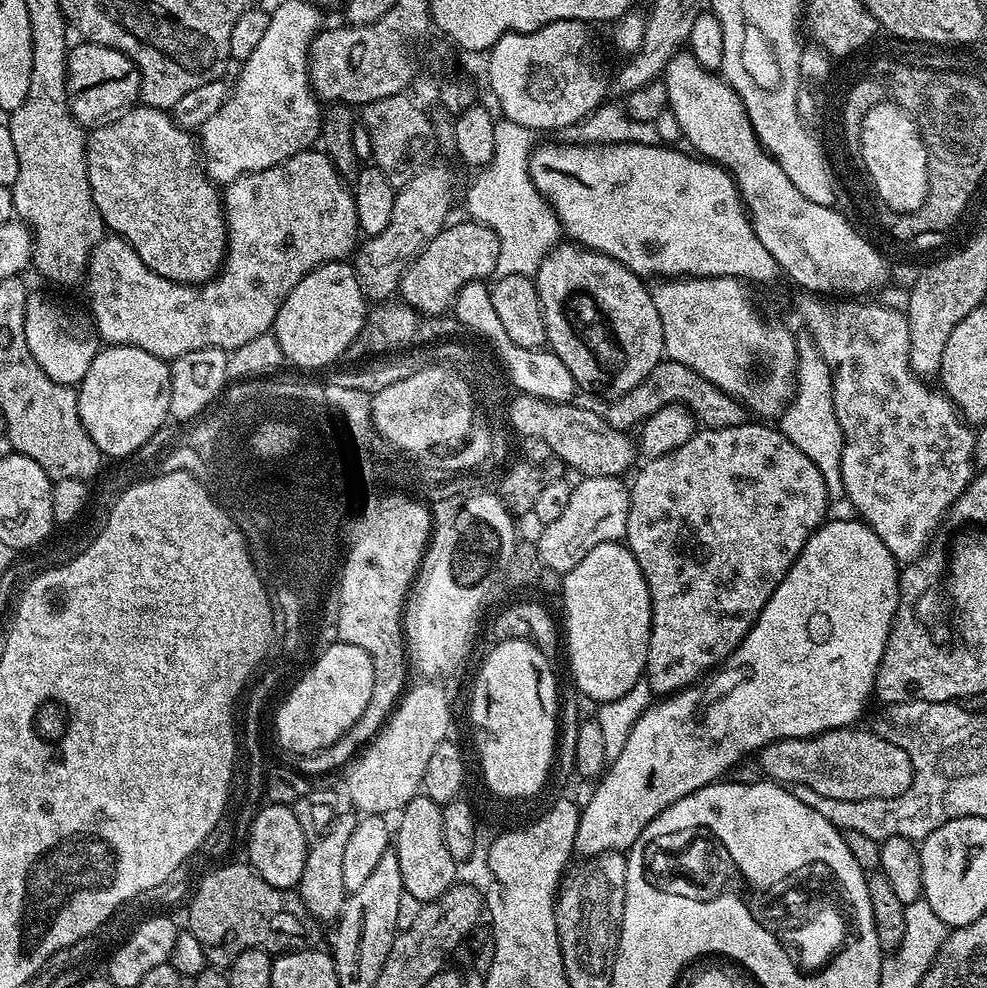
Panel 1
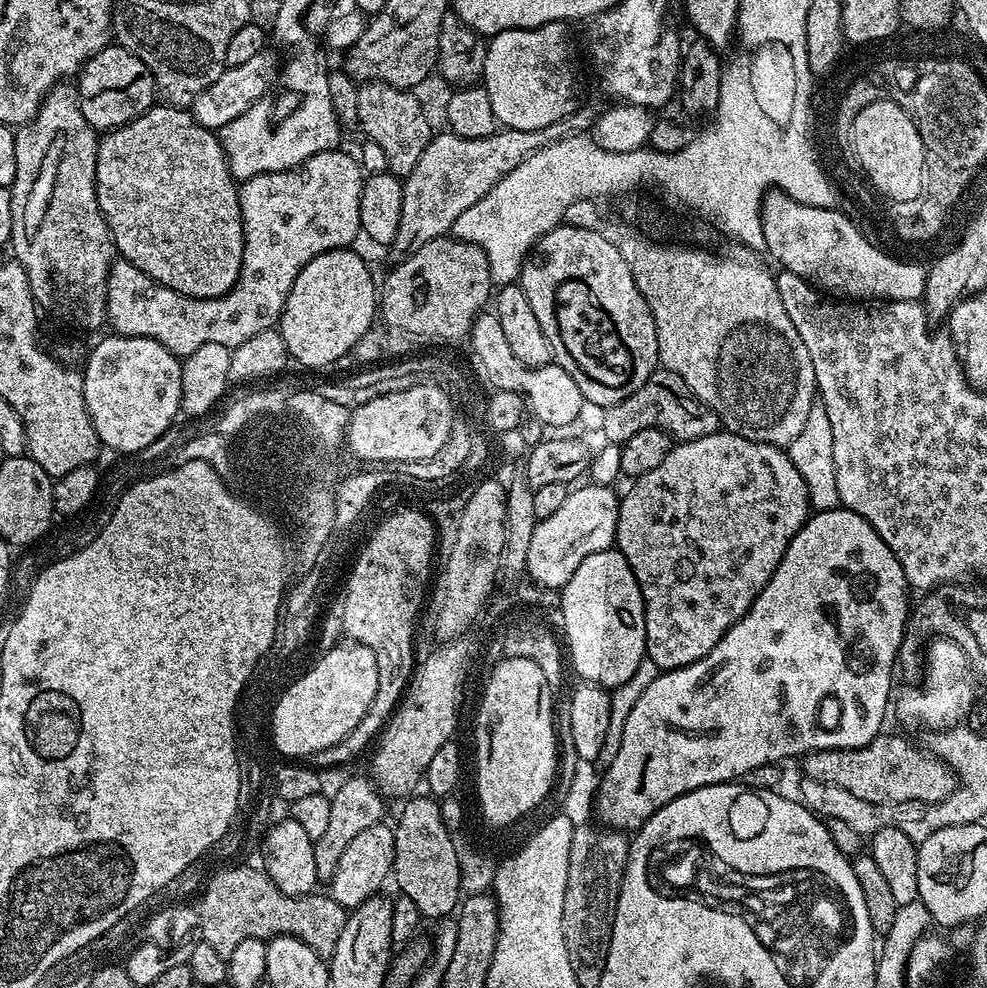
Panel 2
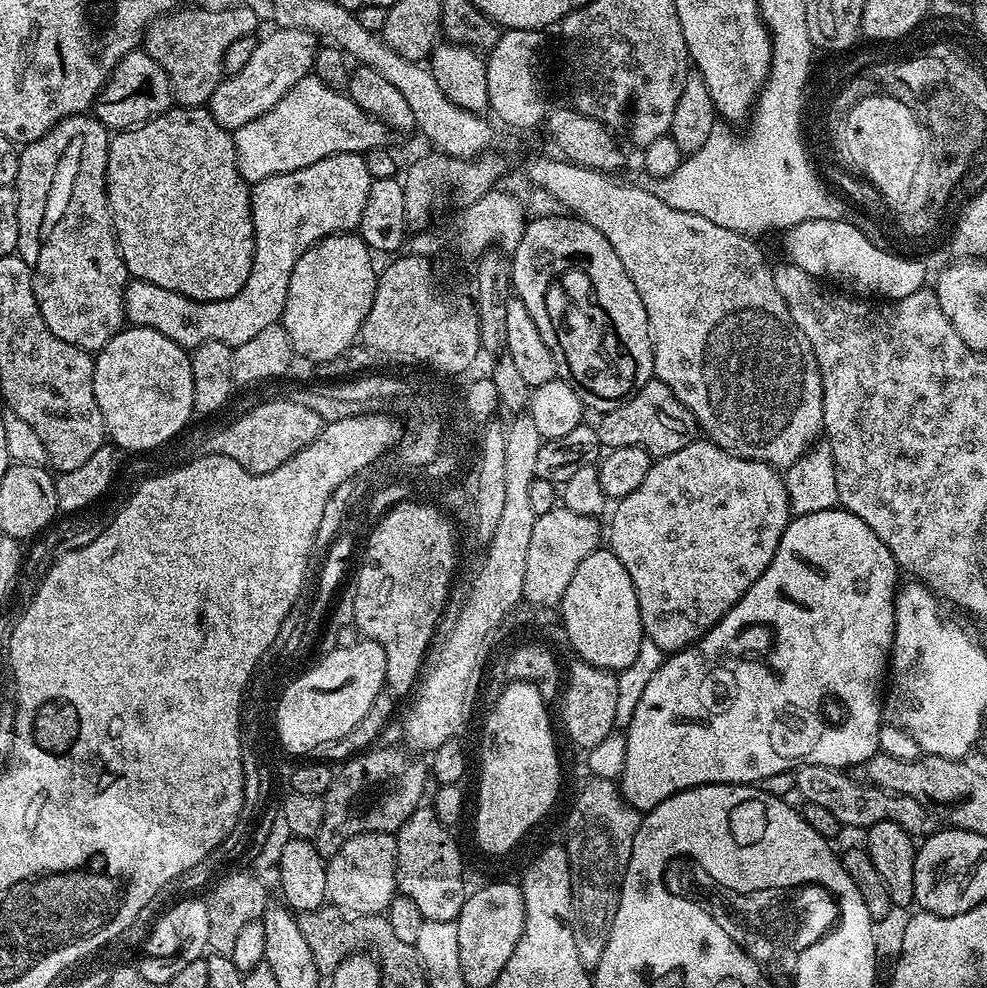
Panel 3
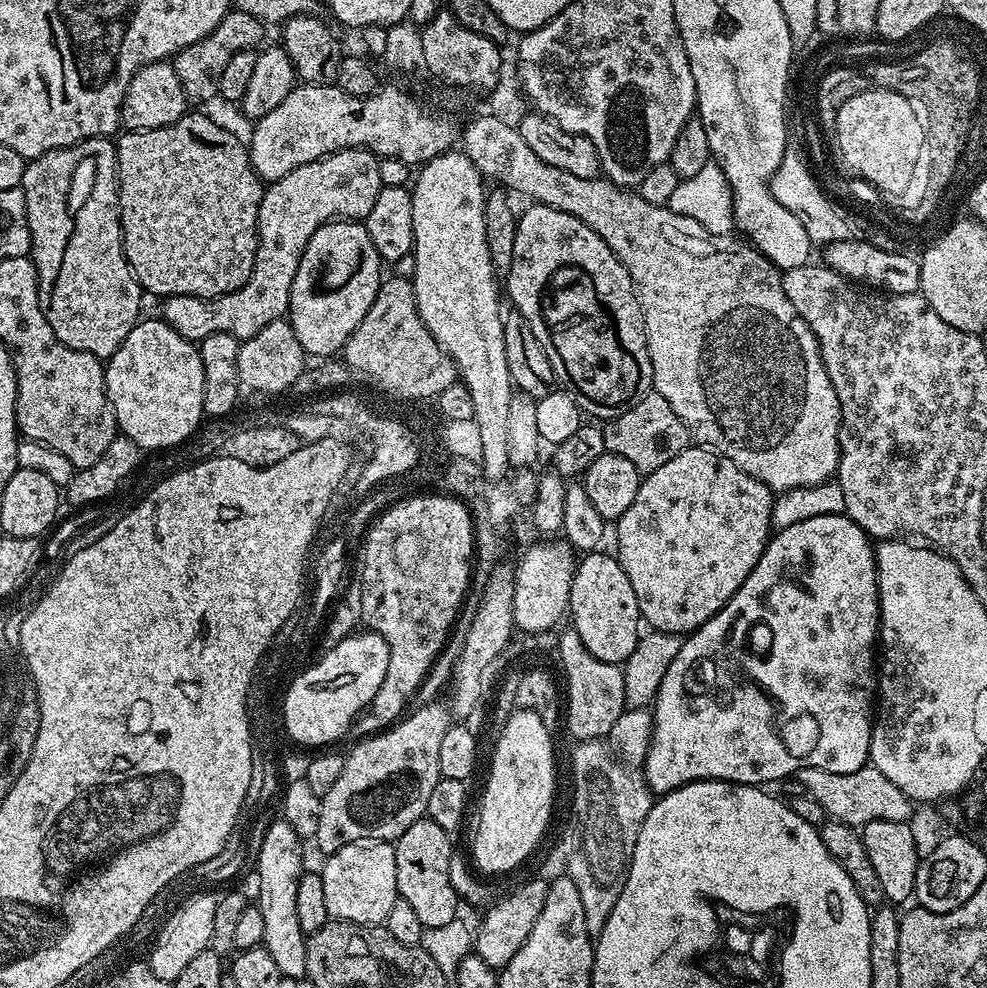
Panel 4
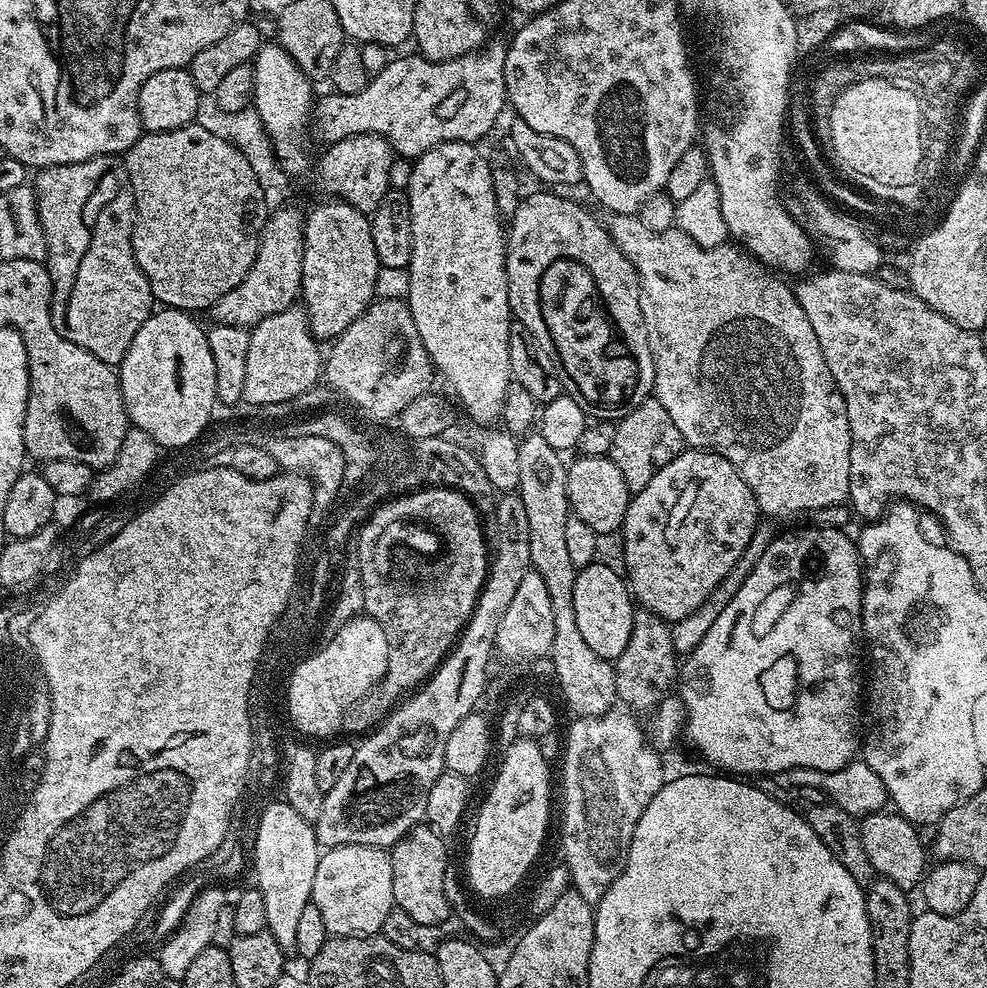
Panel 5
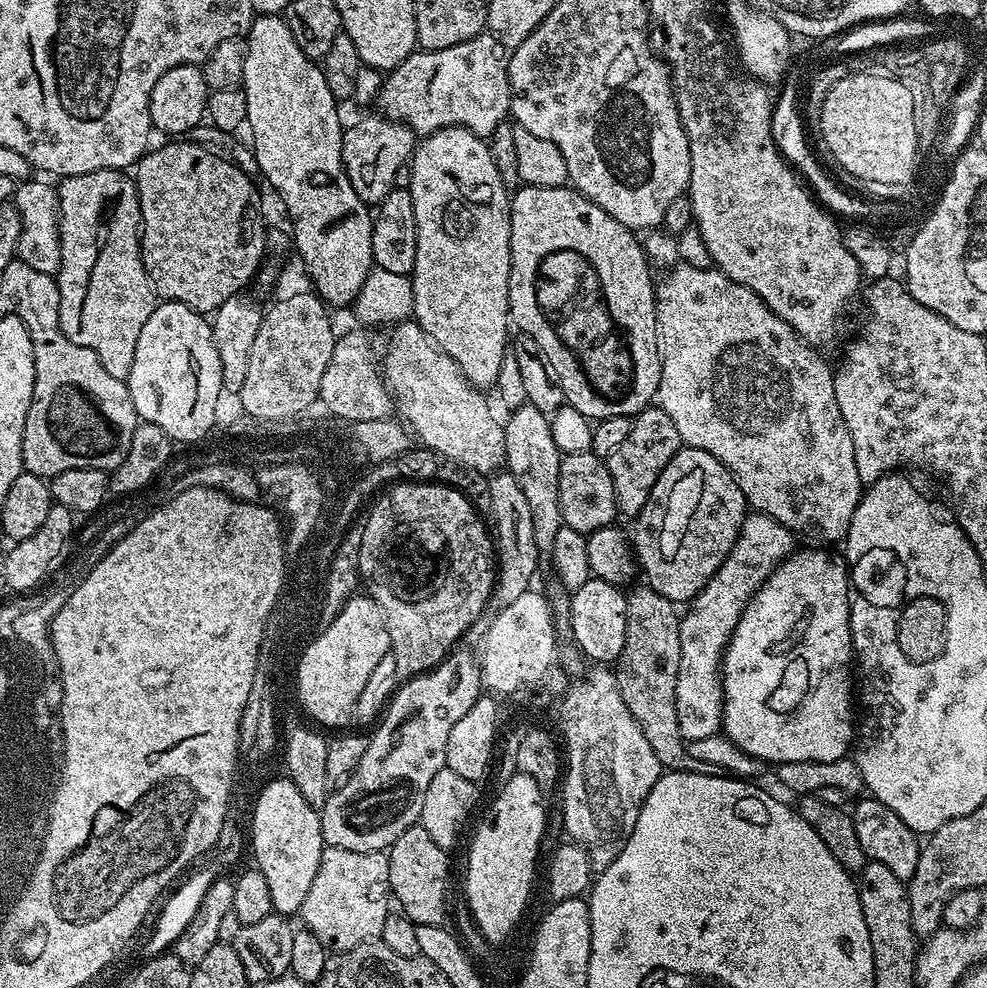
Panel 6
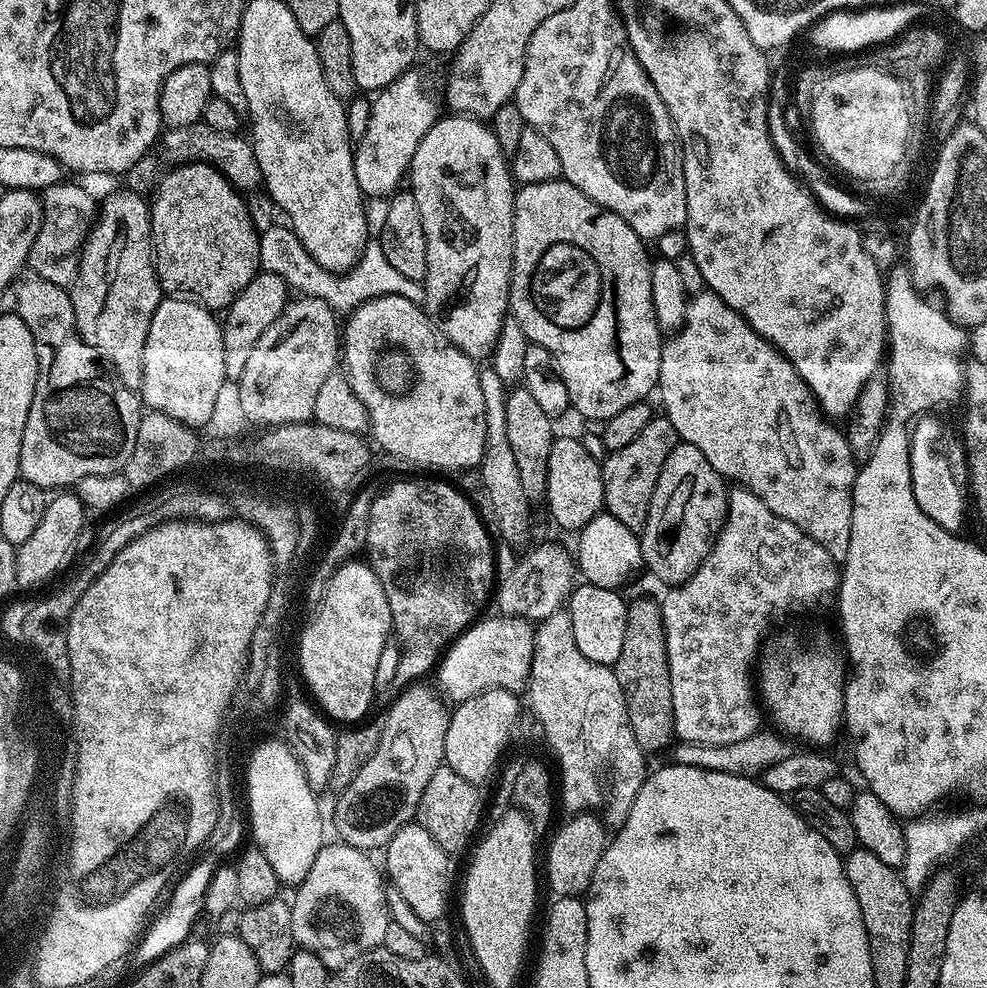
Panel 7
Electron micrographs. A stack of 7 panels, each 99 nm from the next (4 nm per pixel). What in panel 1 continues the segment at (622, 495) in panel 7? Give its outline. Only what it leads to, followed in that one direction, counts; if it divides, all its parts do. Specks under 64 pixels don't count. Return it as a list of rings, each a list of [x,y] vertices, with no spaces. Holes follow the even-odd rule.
[[[670,359],[661,360],[634,390],[626,390],[626,394],[617,396],[607,401],[608,409],[603,409],[602,415],[605,420],[610,422],[612,428],[617,428],[623,432],[635,429],[644,423],[650,414],[662,410],[662,406],[667,404],[682,404],[685,408],[696,415],[697,421],[704,428],[729,428],[745,423],[749,419],[750,413],[740,401],[735,400],[730,394],[718,390],[714,382],[706,382],[690,366],[682,366],[682,362],[674,362]]]

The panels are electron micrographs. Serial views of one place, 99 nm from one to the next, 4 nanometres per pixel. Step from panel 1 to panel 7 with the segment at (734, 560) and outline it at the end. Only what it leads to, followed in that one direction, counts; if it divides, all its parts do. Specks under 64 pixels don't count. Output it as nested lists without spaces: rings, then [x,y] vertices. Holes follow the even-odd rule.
[[[680,442],[676,449],[666,458],[666,466],[662,466],[662,474],[658,474],[658,486],[654,490],[654,498],[650,498],[650,514],[646,518],[646,526],[639,533],[643,567],[652,571],[664,586],[683,584],[702,566],[706,554],[710,554],[716,536],[724,528],[724,519],[728,517],[728,494],[730,488],[724,477],[706,462],[706,454],[694,446]]]

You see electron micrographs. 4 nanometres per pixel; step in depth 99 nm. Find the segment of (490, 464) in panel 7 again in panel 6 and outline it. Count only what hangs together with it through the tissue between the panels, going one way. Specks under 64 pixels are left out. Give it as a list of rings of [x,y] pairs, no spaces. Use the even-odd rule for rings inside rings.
[[[500,470],[491,477],[486,485],[486,495],[490,500],[490,510],[497,513],[499,523],[494,527],[494,555],[496,557],[496,582],[492,586],[490,608],[493,613],[498,613],[510,602],[516,601],[521,594],[526,594],[533,587],[532,579],[536,576],[536,567],[542,560],[542,554],[534,542],[534,521],[530,519],[530,505],[526,503],[526,497],[522,494],[522,486],[518,486],[518,478],[514,478],[511,472]]]

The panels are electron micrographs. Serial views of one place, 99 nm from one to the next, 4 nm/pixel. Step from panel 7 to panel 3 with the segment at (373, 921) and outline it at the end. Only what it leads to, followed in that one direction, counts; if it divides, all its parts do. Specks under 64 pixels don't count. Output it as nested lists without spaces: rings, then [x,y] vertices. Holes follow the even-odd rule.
[[[391,832],[358,834],[326,860],[326,890],[328,900],[346,914],[375,916],[387,913],[390,902],[398,895],[396,887],[396,837]]]

